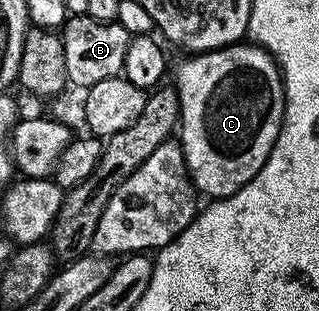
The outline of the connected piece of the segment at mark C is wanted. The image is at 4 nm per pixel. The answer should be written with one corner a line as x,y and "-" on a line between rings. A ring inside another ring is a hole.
253,42
229,44
228,47
217,48
214,52
199,52
187,55
185,59
186,61
178,68
176,87
178,89
178,97
180,98
180,110
182,111
182,119
180,121
180,133
182,132
182,136
180,135
180,143
182,153
186,159
186,168
190,171
190,181
193,182
195,189
203,197
205,197
204,195
210,196
206,198
231,196
236,194
236,190
243,188
256,175
264,166
268,154
272,154
272,146
282,129
284,106
286,105
286,87
282,84
282,70
278,67
278,63
274,61
274,57
265,48
260,48

